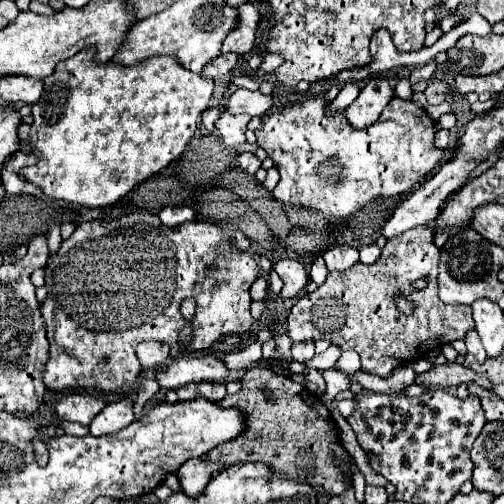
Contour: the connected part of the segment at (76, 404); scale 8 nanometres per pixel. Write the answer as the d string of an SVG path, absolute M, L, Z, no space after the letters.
M70 394L62 398L56 404L56 414L62 420L78 422L82 426L88 426L90 420L104 408L104 402L100 404L100 398L88 396L88 394Z

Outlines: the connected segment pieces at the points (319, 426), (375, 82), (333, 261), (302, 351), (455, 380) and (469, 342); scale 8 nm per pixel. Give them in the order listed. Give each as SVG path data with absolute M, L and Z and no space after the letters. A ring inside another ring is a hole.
M268 366L248 368L240 380L242 380L244 388L232 396L232 406L238 408L246 416L246 430L240 436L236 436L234 440L214 446L212 452L202 454L200 458L202 460L218 460L224 464L224 468L230 468L238 462L240 464L260 462L260 464L266 464L274 474L282 474L290 480L298 480L300 484L310 484L310 486L326 492L328 496L338 496L344 490L348 490L348 486L352 484L352 464L348 462L348 452L340 444L338 428L336 428L334 420L330 418L328 408L324 412L324 402L316 394L308 392L302 384L298 384L282 374L276 374ZM264 390L270 390L272 398L266 398Z
M372 78L358 94L358 98L344 110L346 120L350 120L350 126L354 130L368 128L374 124L384 110L384 106L394 96L392 86L384 78Z
M338 246L338 248L330 248L326 254L324 254L324 260L326 260L326 266L328 270L348 270L352 264L358 262L358 250L354 246Z
M294 342L292 344L292 360L306 364L310 358L314 358L314 342Z
M434 364L432 370L416 374L416 384L426 384L426 386L436 386L436 388L446 388L446 386L458 386L460 382L476 382L488 390L492 390L492 384L486 376L474 374L470 368L462 364Z
M470 330L468 336L464 338L464 342L466 342L466 346L468 346L468 352L470 352L478 362L482 362L482 360L488 358L486 352L484 352L484 348L482 348L482 342L480 342L480 336L478 336L476 330Z

